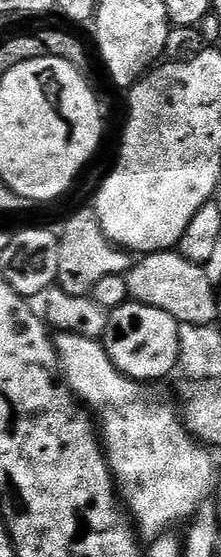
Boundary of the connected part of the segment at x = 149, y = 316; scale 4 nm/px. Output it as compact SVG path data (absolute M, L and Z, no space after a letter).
M130 299L122 307L108 313L102 344L118 371L134 381L157 383L176 372L180 327L180 322L166 315L166 311L158 311L158 307L146 307Z

